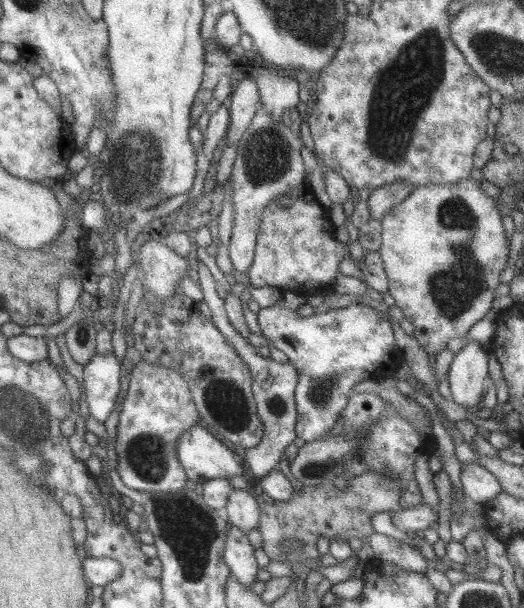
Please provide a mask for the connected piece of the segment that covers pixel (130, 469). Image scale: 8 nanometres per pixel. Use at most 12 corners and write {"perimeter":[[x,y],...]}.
{"perimeter":[[134,364],[110,445],[139,492],[179,492],[177,439],[201,424],[175,369]]}

